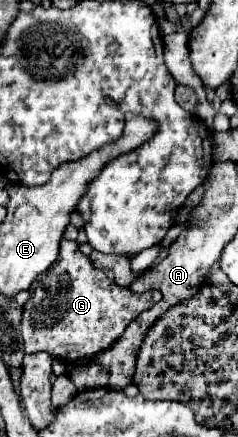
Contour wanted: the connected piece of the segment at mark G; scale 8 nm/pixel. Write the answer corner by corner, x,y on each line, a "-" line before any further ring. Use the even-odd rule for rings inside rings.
62,238
58,260
38,276
30,288
30,302
24,306
22,338
26,354
48,352
66,364
76,364
110,348
124,328
144,310
160,300
160,292
134,294
128,288
112,284
88,256
78,250
78,244

